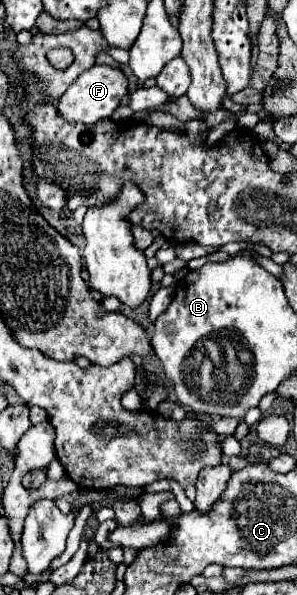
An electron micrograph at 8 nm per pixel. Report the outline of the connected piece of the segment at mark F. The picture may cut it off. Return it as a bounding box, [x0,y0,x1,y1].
[57,65,129,125]

